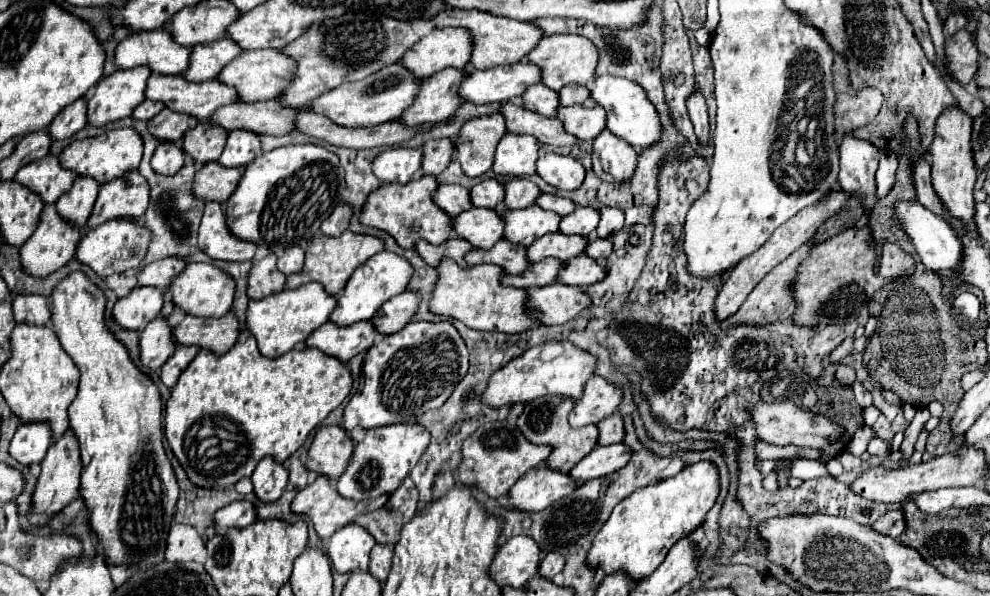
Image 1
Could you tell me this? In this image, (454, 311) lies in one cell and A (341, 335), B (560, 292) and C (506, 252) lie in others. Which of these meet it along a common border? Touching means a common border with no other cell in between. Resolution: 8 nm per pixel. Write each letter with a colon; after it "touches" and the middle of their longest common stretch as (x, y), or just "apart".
A: apart
B: touches (529, 313)
C: touches (489, 263)

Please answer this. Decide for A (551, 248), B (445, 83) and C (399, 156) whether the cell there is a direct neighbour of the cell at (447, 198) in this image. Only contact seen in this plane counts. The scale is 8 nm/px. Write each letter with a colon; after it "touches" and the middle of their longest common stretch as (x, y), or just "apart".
A: apart
B: apart
C: apart

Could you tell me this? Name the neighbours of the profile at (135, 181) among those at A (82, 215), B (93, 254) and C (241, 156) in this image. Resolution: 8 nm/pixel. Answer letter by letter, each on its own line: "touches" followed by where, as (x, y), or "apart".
A: touches (94, 203)
B: touches (115, 220)
C: apart

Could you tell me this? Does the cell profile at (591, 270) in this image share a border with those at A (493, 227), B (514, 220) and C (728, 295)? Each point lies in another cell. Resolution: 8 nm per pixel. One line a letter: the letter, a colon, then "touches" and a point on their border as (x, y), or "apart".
A: apart
B: apart
C: apart

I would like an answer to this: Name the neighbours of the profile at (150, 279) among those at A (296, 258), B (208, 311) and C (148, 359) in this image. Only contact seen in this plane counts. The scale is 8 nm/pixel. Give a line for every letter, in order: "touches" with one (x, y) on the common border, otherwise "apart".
A: apart
B: touches (177, 274)
C: apart

